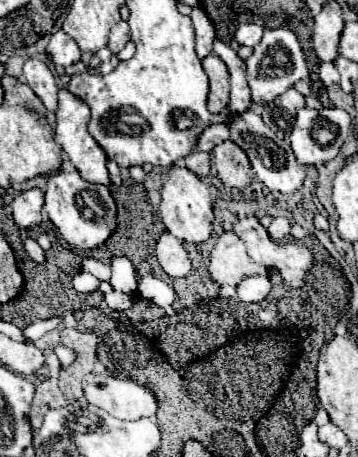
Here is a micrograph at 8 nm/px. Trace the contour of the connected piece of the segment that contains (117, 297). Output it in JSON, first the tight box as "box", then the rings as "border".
{"box":[105,290,134,312],"border":[[[112,290],[105,294],[105,300],[107,305],[115,311],[122,312],[122,310],[128,310],[134,306],[134,298],[130,294],[124,294],[124,292],[118,292]]]}

